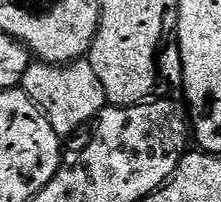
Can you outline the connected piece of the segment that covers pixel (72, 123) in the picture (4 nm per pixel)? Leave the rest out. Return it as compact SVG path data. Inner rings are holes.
M87 59L73 61L69 65L49 65L46 61L36 60L25 71L21 88L47 116L53 131L57 131L61 139L73 136L82 125L90 126L109 104L105 87L101 87L101 79L97 79L97 71L93 71Z

